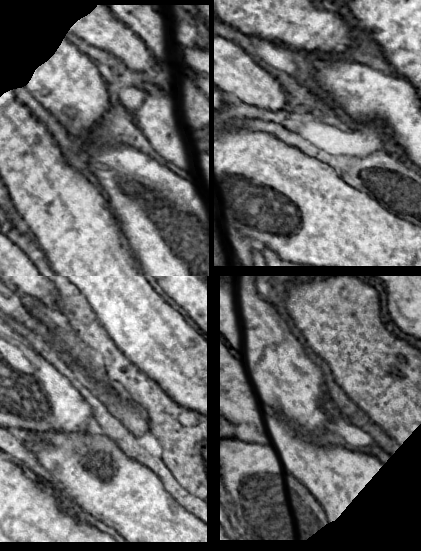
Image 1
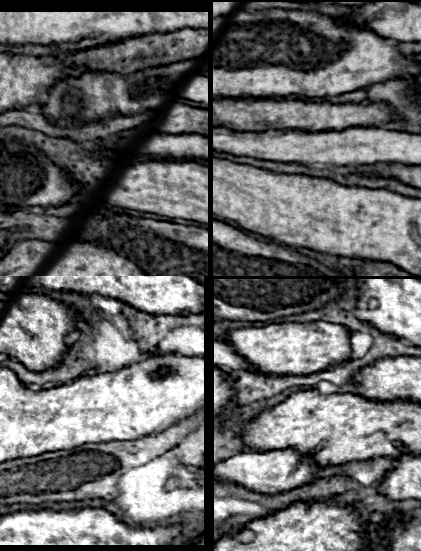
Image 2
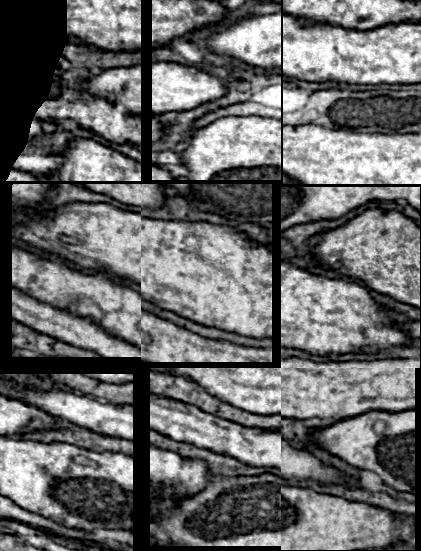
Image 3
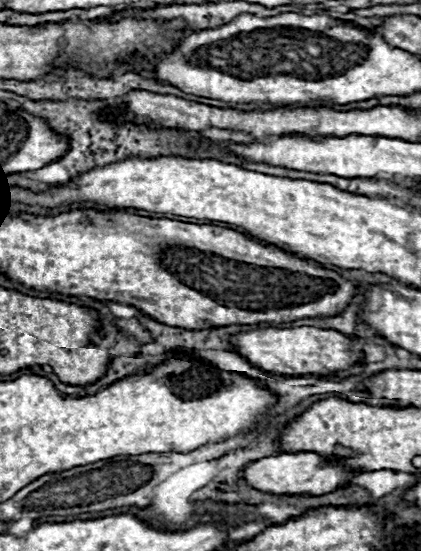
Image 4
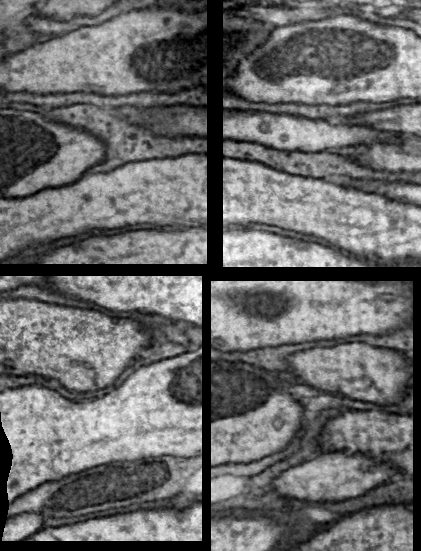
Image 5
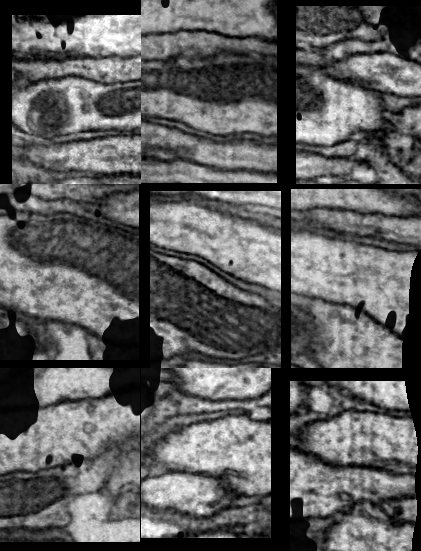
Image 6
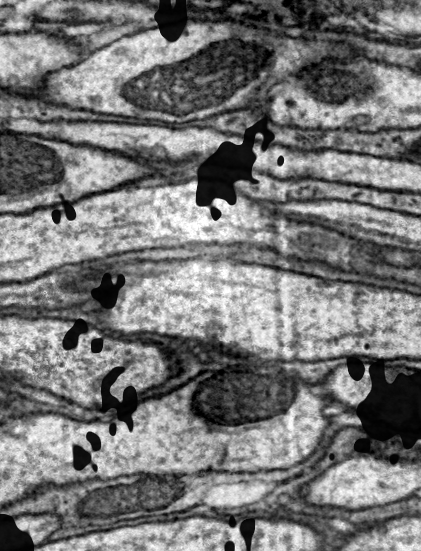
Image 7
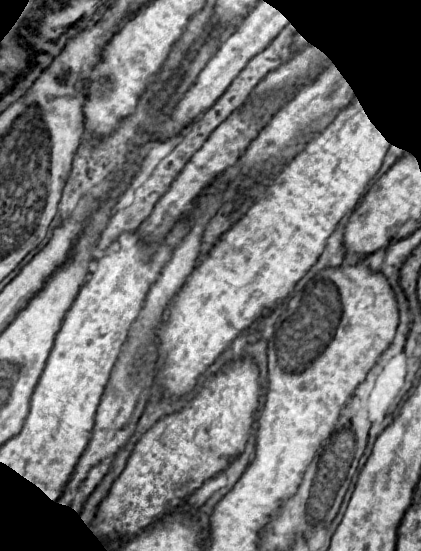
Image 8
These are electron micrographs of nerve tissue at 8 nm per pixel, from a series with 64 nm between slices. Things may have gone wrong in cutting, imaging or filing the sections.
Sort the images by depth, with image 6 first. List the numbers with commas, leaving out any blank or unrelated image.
6, 2, 4, 1, 5, 3, 7, 8

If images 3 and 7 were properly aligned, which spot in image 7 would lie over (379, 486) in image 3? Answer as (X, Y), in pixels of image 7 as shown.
(53, 132)

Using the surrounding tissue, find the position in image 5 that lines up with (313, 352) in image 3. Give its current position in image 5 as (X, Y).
(144, 232)

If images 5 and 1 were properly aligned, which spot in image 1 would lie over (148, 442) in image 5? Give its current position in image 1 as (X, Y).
(349, 204)

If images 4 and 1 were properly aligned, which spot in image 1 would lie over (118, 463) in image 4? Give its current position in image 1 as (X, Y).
(391, 203)

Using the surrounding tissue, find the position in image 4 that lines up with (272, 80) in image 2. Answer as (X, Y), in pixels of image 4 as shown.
(280, 88)

